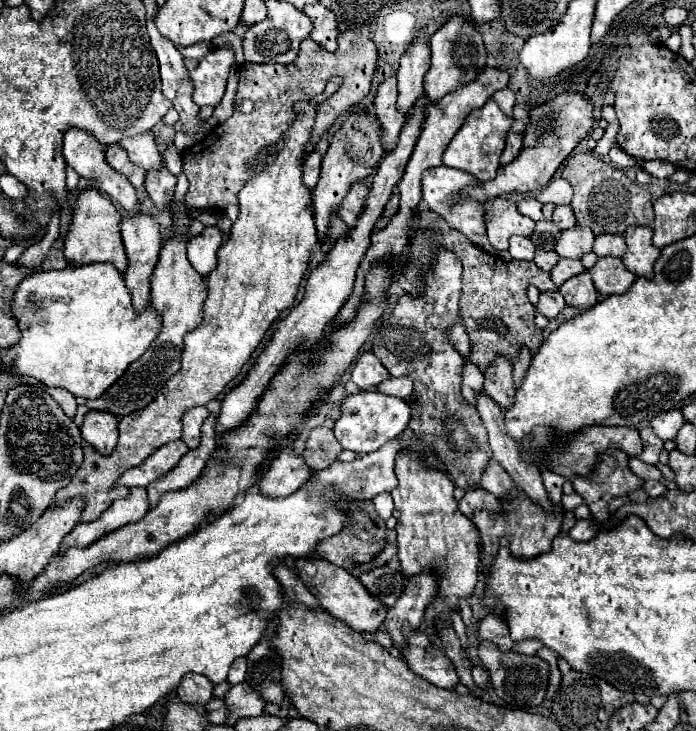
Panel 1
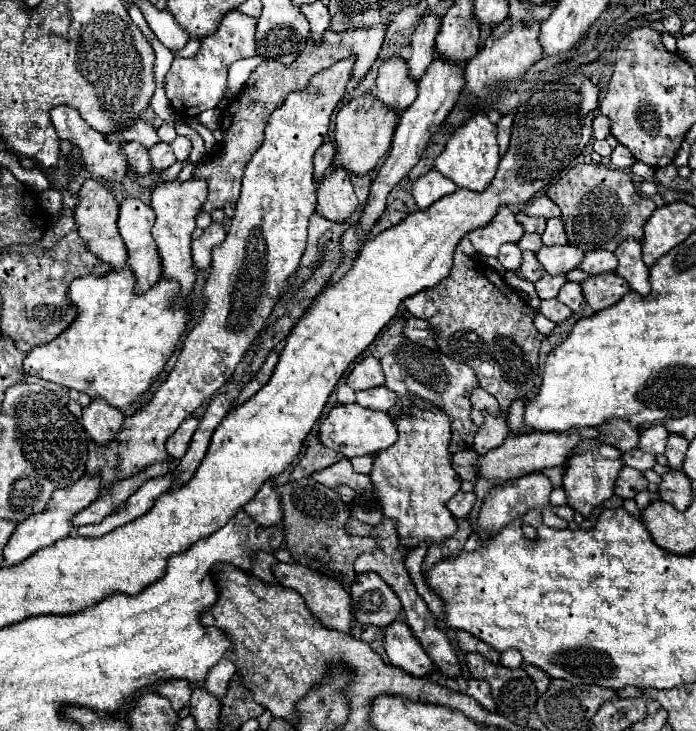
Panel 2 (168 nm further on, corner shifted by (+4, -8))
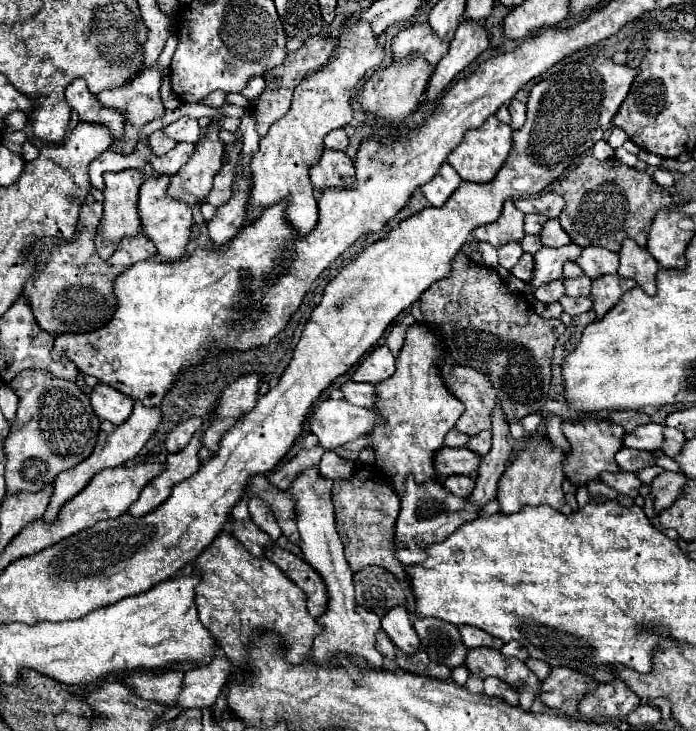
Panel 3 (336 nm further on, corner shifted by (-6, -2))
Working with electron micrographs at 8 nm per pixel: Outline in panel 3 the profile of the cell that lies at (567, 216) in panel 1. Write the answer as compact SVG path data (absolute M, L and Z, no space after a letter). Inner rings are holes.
M548 220L540 232L540 240L544 246L550 246L550 248L558 248L558 246L566 246L570 244L572 240L568 238L568 234L562 230L560 222L558 220Z

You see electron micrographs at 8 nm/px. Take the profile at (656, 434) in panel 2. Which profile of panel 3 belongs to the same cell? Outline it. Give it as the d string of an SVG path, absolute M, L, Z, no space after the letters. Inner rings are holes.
M646 424L646 426L638 426L638 430L626 432L624 434L624 446L626 448L634 448L634 450L648 450L648 452L656 452L662 444L662 424Z

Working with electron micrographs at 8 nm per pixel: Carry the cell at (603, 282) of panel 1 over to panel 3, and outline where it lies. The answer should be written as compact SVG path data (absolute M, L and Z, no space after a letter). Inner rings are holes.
M602 276L592 280L592 300L596 318L604 318L604 314L612 310L618 304L618 300L632 288L636 288L636 282L624 280L620 276Z

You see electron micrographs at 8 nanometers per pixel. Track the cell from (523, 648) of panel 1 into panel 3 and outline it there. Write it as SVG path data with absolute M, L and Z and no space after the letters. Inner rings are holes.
M506 642L504 646L502 646L502 650L500 650L504 656L512 656L512 658L518 658L518 660L526 660L528 658L528 654L526 654L526 648L520 644L520 642Z

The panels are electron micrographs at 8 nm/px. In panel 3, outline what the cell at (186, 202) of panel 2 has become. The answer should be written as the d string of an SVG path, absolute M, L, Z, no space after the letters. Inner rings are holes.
M212 118L210 128L206 134L198 138L194 144L196 150L188 158L188 162L178 170L178 174L172 176L168 194L172 198L188 202L188 206L194 206L196 202L204 202L206 194L212 188L214 176L222 168L222 154L224 144L218 138L220 130L216 128L216 118Z

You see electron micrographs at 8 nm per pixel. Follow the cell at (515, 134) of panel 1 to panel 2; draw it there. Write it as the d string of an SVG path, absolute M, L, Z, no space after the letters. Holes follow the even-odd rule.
M502 116L500 122L498 122L498 146L500 146L500 156L504 156L506 150L508 150L510 130L512 130L512 116Z

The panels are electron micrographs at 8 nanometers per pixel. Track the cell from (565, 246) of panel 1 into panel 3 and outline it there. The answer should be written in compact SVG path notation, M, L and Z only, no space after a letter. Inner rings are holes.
M568 244L562 248L542 248L534 254L534 274L530 280L532 288L538 288L546 282L554 282L562 274L562 266L566 260L576 260L582 248L578 244Z

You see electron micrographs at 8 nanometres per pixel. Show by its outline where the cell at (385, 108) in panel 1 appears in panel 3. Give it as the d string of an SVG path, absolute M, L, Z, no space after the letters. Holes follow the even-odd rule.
M420 22L410 26L408 30L400 30L392 40L392 52L394 60L402 60L412 54L422 54L432 66L438 64L438 60L446 54L448 42L442 42L434 30L430 30L430 22Z

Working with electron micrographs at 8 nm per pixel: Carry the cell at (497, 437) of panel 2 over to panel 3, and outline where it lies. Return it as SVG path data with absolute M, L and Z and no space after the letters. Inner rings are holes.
M482 432L478 436L472 436L466 444L466 448L470 448L472 452L480 454L480 456L486 456L490 452L490 444L492 444L492 434L490 432Z

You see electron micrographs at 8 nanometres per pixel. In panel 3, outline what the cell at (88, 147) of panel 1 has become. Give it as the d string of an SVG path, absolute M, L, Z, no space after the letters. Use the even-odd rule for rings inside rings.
M76 78L66 86L66 100L72 106L74 112L78 112L82 122L94 122L94 124L106 124L110 126L116 140L124 136L124 118L118 114L118 110L110 110L108 106L102 106L94 94L90 94L86 82L82 78Z

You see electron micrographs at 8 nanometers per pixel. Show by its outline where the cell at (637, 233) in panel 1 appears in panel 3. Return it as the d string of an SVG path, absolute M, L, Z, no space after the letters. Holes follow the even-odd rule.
M630 238L622 242L620 266L618 266L620 278L636 280L638 286L646 294L654 296L656 294L656 272L658 272L658 262L652 258L652 254L646 248L640 248Z

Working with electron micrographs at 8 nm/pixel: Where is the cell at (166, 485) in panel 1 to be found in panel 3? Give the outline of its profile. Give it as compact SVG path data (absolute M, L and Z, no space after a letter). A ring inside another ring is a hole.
M246 374L234 380L218 398L218 408L214 414L214 420L210 428L204 432L204 446L210 448L212 452L218 450L222 436L244 416L248 410L256 406L258 398L258 384L260 376L258 374Z

